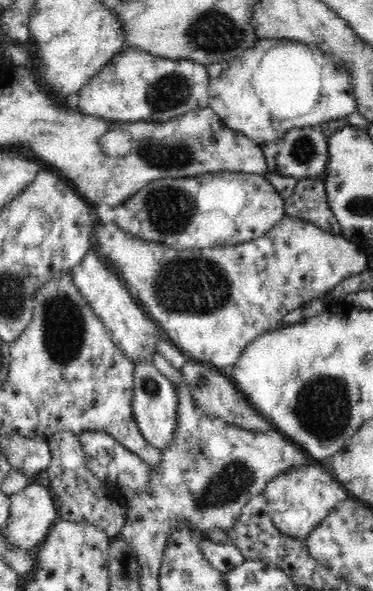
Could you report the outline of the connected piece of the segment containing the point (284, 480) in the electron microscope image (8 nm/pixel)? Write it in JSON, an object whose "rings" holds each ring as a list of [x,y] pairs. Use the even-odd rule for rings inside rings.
{"rings":[[[314,460],[307,465],[292,467],[274,477],[264,488],[268,513],[278,530],[297,539],[306,540],[307,534],[340,502],[350,495],[345,488]]]}

